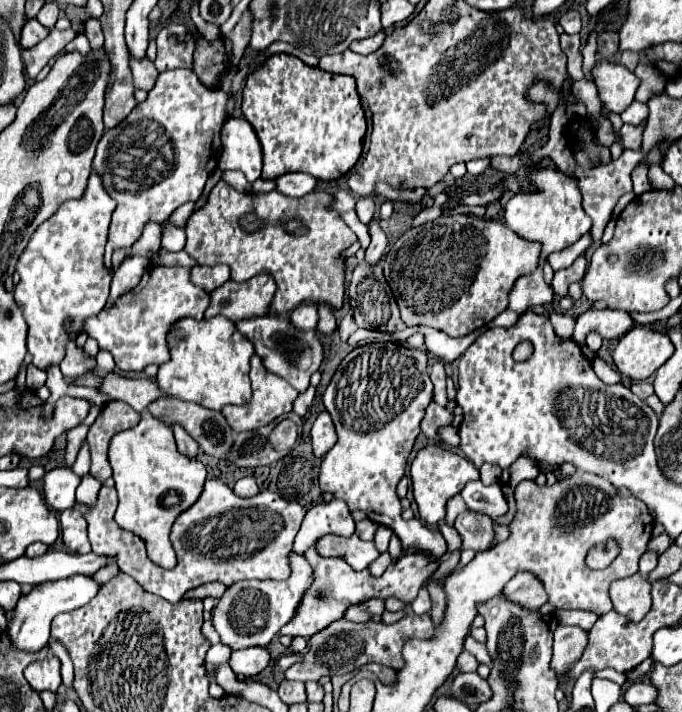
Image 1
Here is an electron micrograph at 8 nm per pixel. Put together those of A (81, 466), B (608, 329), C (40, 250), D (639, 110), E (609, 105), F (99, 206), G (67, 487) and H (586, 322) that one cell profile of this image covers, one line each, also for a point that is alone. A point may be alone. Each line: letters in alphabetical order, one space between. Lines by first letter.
A
B H
C F
D
E
G

